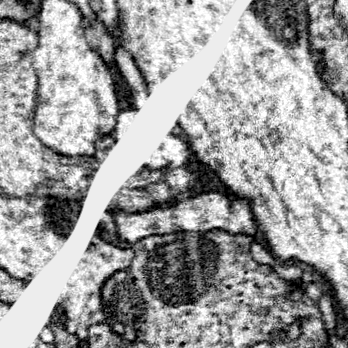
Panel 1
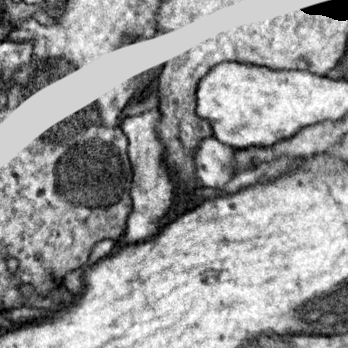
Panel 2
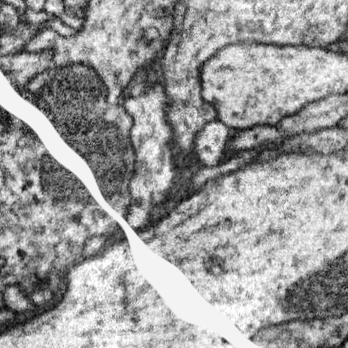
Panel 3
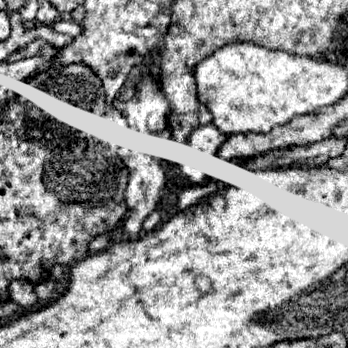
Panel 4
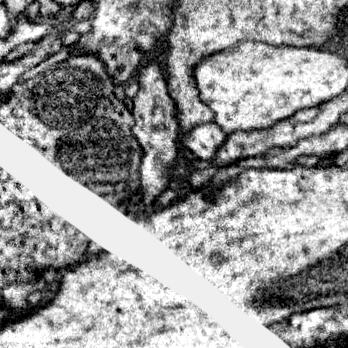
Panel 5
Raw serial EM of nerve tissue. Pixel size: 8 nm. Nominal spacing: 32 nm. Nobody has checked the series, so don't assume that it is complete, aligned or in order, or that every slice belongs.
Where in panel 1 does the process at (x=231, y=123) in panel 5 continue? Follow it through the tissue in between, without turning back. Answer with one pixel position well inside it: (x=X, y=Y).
(x=77, y=100)

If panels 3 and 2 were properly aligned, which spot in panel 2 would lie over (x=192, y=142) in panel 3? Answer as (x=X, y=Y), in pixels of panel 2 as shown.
(x=188, y=160)

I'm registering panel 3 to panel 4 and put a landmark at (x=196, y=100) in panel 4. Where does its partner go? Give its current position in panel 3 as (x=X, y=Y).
(x=201, y=100)

